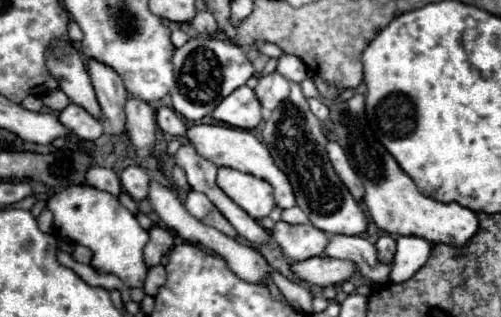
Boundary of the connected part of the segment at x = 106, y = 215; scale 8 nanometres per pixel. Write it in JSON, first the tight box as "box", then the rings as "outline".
{"box":[47,186,149,288],"outline":[[[69,186],[51,198],[47,208],[55,216],[55,232],[59,236],[65,236],[73,244],[81,244],[93,250],[91,266],[95,270],[119,276],[129,288],[143,286],[147,276],[147,266],[143,264],[143,248],[149,240],[149,234],[113,194],[91,186]]]}

